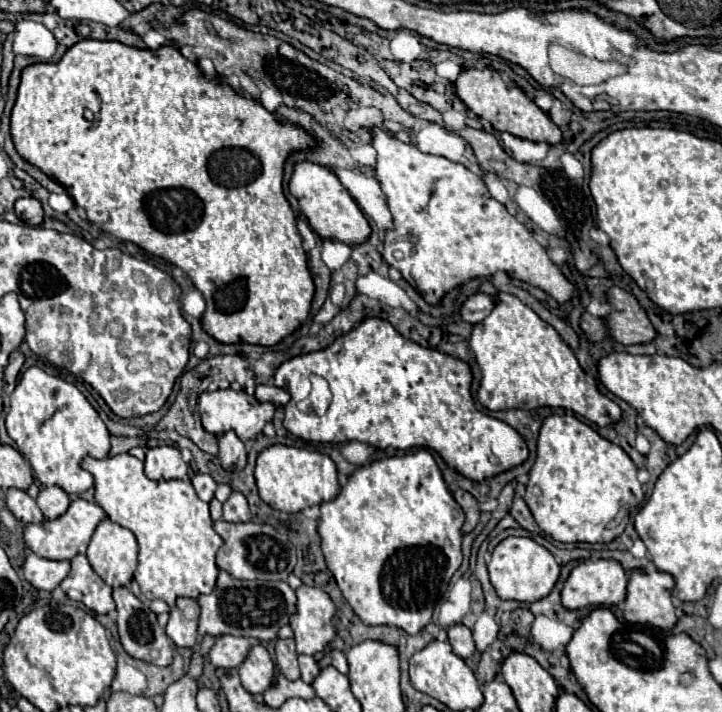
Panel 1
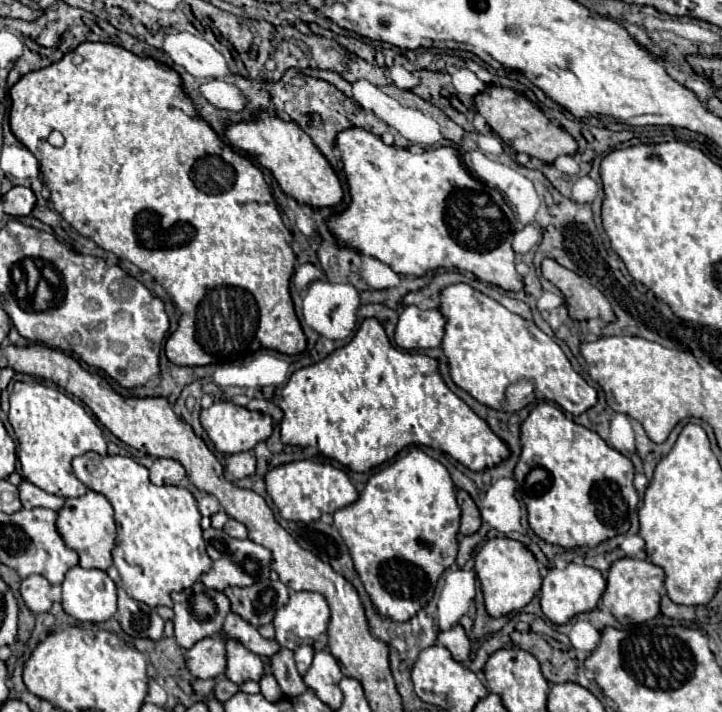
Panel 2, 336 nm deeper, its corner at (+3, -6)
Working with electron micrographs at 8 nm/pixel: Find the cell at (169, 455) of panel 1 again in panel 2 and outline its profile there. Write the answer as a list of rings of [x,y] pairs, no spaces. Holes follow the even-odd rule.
[[[155,459],[155,463],[149,469],[151,481],[155,485],[183,485],[185,481],[185,467],[175,459]]]

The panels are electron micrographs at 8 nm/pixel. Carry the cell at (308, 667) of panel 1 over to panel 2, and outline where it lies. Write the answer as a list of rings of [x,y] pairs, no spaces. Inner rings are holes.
[[[299,645],[295,651],[295,663],[297,663],[297,671],[301,673],[301,675],[305,675],[305,671],[309,669],[309,665],[311,665],[311,661],[313,661],[313,647],[309,647],[309,645]]]

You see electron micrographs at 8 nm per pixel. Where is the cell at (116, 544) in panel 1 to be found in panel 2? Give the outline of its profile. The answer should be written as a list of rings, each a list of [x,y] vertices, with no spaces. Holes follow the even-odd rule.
[[[87,491],[81,497],[69,497],[65,499],[65,505],[57,511],[55,527],[59,535],[63,537],[65,545],[79,555],[79,565],[83,569],[107,569],[113,563],[111,549],[115,545],[115,519],[113,519],[113,507],[109,499],[97,491]]]

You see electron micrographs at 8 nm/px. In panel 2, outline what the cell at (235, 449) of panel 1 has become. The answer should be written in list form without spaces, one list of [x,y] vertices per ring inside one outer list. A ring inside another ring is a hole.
[[[245,451],[245,453],[235,453],[227,457],[227,471],[235,479],[243,479],[255,473],[255,453]]]

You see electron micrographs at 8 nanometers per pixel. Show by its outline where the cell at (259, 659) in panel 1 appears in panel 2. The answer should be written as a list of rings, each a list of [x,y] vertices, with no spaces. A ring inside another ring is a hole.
[[[225,639],[225,649],[227,649],[227,669],[225,669],[227,679],[241,685],[247,679],[259,681],[263,677],[261,657],[249,651],[243,643],[235,639]]]

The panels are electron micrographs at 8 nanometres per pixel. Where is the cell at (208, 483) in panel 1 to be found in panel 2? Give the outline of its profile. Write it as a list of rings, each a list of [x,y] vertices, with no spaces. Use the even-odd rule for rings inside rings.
[[[203,495],[199,499],[199,511],[201,511],[203,517],[211,517],[219,511],[219,501],[213,495]]]

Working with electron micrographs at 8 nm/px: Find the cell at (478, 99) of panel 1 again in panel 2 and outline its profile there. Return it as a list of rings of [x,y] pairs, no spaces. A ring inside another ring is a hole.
[[[487,87],[475,97],[477,111],[485,117],[487,125],[517,153],[527,153],[545,163],[553,163],[559,155],[573,155],[577,151],[575,139],[563,129],[553,125],[541,109],[531,105],[523,95],[505,87]]]

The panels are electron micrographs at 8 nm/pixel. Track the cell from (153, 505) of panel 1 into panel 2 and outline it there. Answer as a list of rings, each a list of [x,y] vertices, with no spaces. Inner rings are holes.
[[[85,453],[81,457],[75,457],[71,465],[73,465],[75,477],[81,483],[85,483],[89,489],[103,493],[115,509],[117,539],[111,551],[113,565],[117,567],[121,575],[123,589],[135,601],[147,603],[149,607],[159,607],[159,605],[171,607],[173,591],[183,591],[187,587],[193,587],[193,583],[197,583],[199,577],[211,569],[211,559],[205,553],[205,541],[203,541],[201,527],[199,527],[201,513],[189,489],[179,487],[179,485],[163,485],[163,487],[153,485],[149,481],[149,471],[141,463],[133,461],[131,457],[123,457],[123,455],[101,457],[99,453]]]

